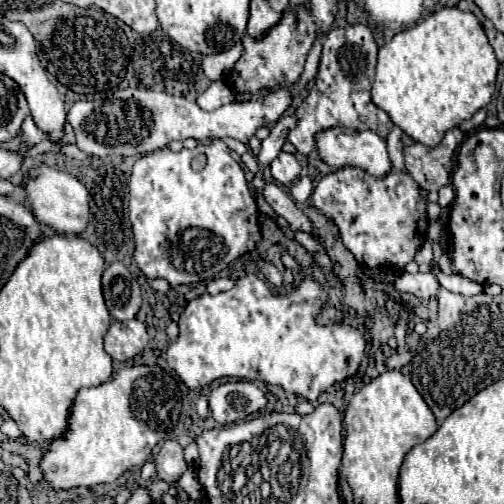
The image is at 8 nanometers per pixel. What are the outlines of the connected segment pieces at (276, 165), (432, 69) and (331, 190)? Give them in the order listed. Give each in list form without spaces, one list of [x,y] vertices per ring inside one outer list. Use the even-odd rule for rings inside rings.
[[[280,152],[270,166],[272,166],[274,180],[282,186],[290,186],[300,176],[300,164],[290,152]]]
[[[442,8],[380,48],[372,102],[412,140],[436,146],[450,128],[490,104],[496,72],[498,60],[478,18],[458,8]]]
[[[340,168],[316,184],[312,202],[336,222],[344,246],[356,256],[358,264],[368,268],[390,264],[402,270],[404,264],[414,260],[416,250],[426,238],[426,202],[410,174],[392,170],[384,178],[372,178],[358,168]]]

